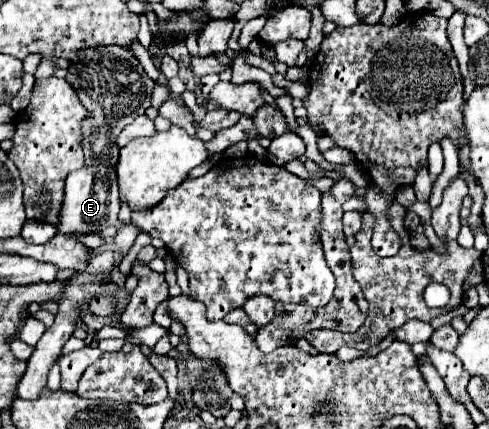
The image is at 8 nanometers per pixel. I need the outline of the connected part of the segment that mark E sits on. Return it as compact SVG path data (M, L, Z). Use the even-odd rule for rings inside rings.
M97 47L93 51L81 51L79 59L67 69L67 81L77 89L77 95L91 117L83 121L85 167L67 175L57 231L63 235L101 233L109 225L119 223L119 189L115 175L119 147L115 147L115 139L137 115L143 115L151 107L151 91L155 83L127 47Z

